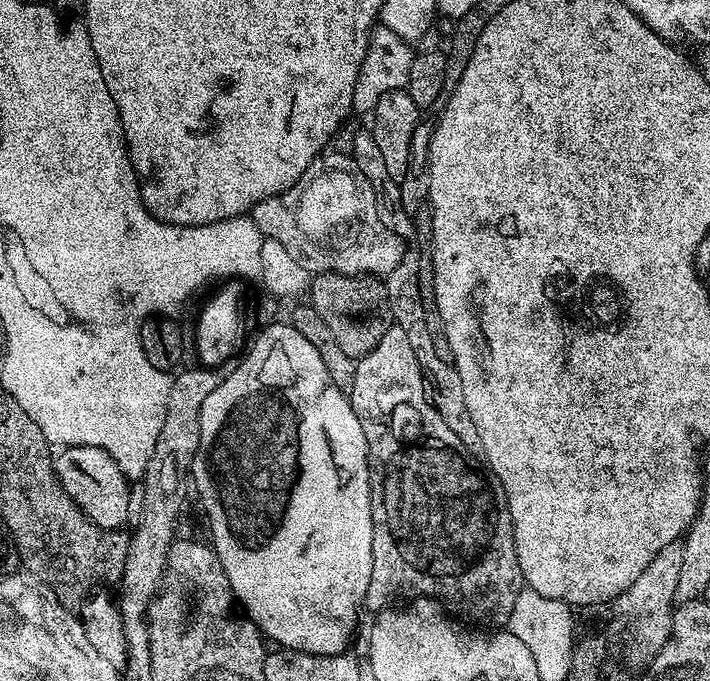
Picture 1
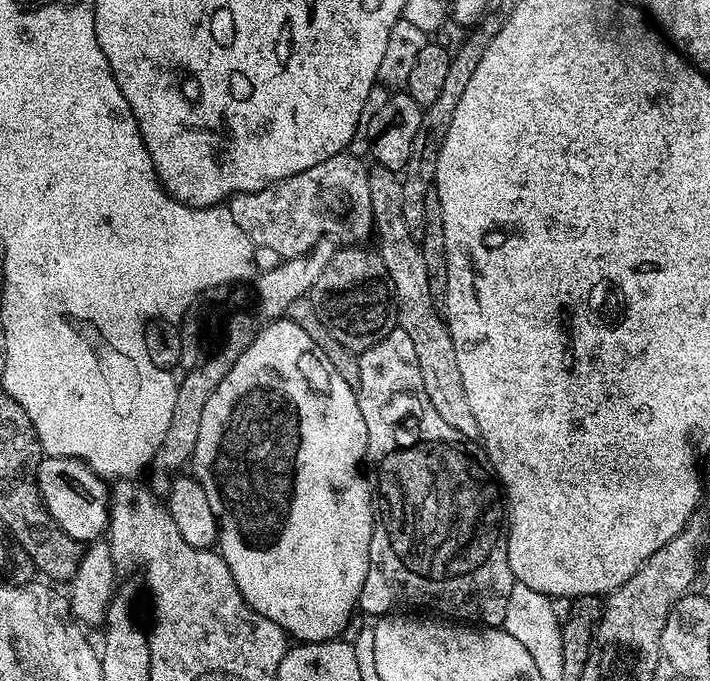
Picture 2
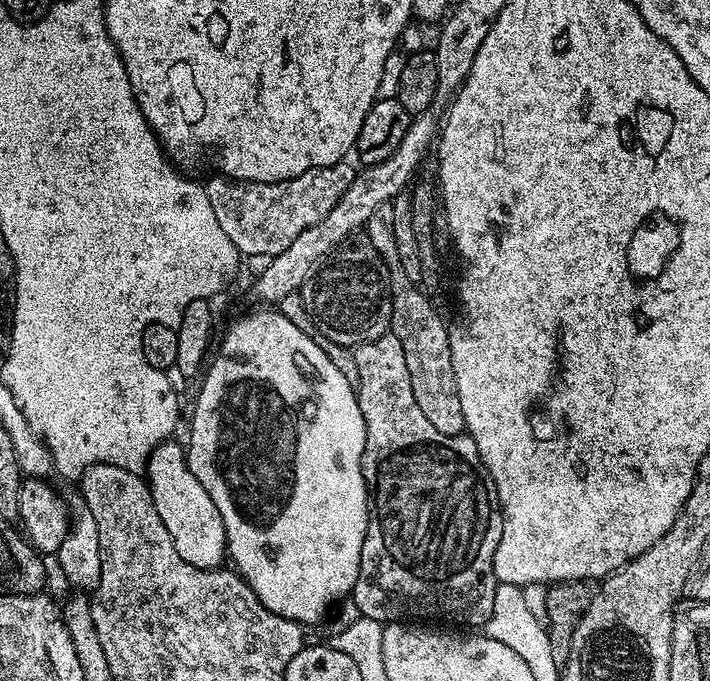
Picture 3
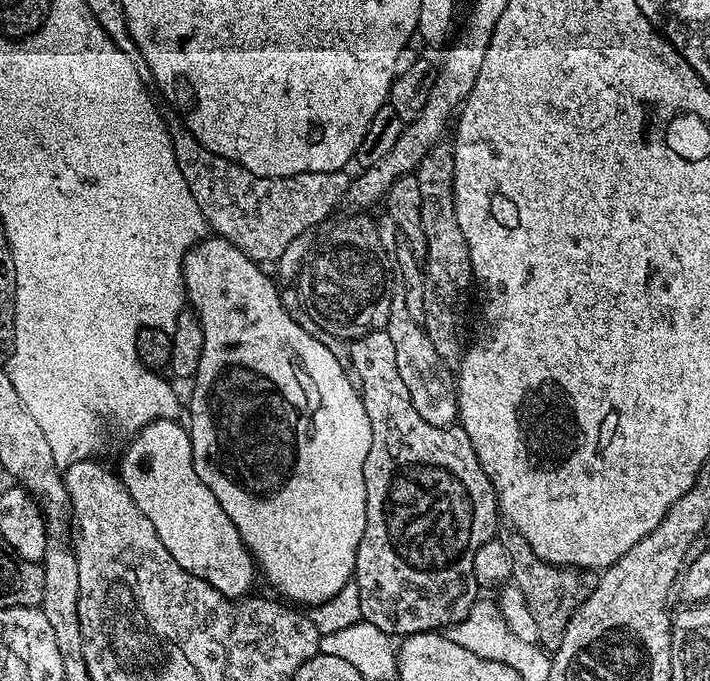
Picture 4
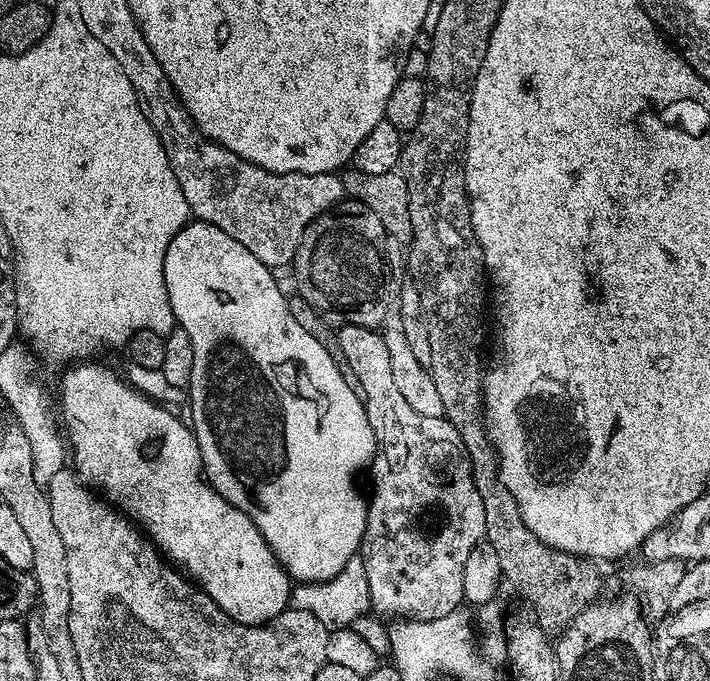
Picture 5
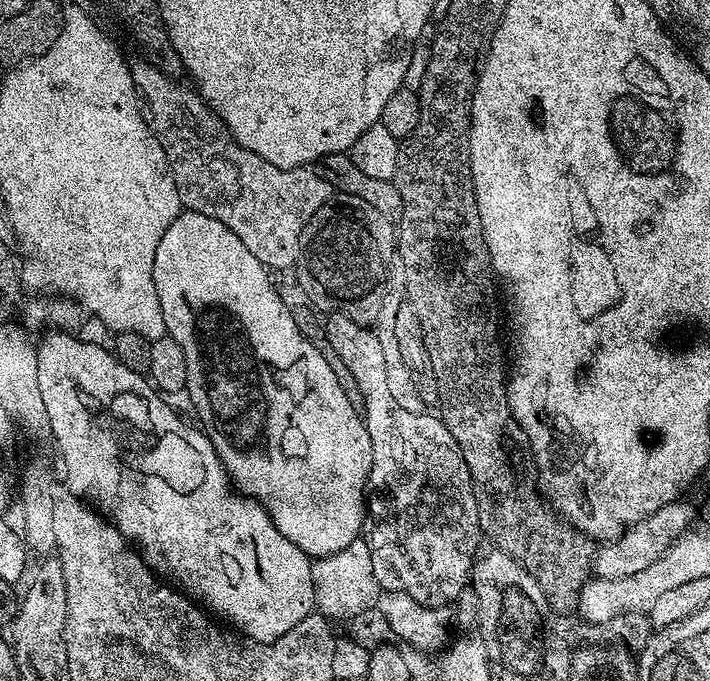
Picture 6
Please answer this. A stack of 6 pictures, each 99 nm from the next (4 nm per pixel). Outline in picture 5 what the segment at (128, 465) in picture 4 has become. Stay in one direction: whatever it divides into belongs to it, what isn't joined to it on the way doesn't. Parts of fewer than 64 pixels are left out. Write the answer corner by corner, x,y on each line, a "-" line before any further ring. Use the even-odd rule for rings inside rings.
76,362
65,367
60,380
60,412
68,427
66,440
76,475
135,521
161,553
183,569
230,618
243,624
266,624
273,620
289,607
293,581
270,550
266,538
262,538
258,526
242,510
230,506
204,479
204,463
195,432
172,413
175,411
159,408
138,389
119,380
106,365
92,363
96,362

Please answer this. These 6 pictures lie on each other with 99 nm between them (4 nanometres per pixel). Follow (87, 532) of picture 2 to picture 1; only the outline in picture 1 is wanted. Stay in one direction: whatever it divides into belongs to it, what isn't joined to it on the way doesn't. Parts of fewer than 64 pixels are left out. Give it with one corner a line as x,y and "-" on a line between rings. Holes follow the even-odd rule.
79,444
73,448
65,447
54,456
56,476
60,479
62,490
66,490
88,519
100,528
120,530
127,525
127,507
130,499
130,480
124,477
120,464
108,453
107,447

